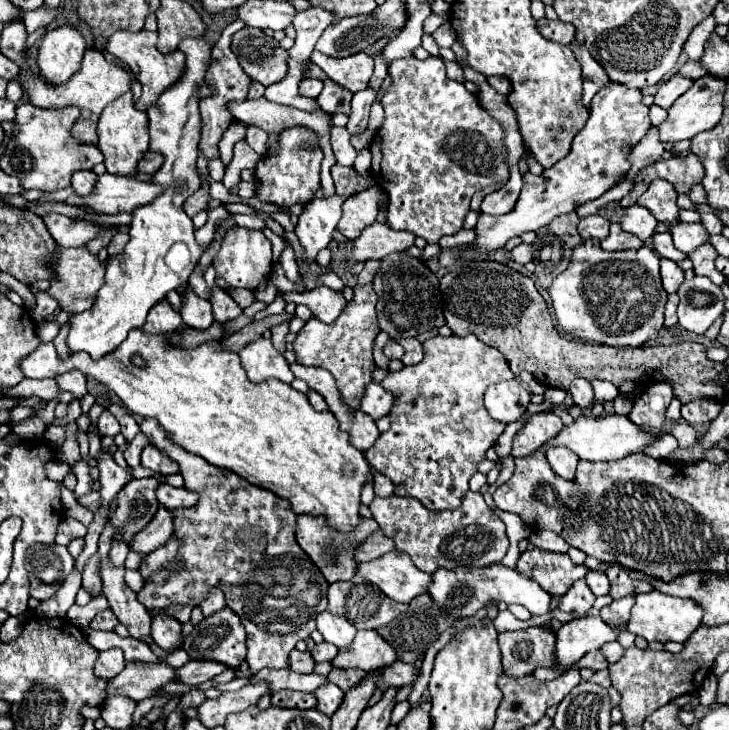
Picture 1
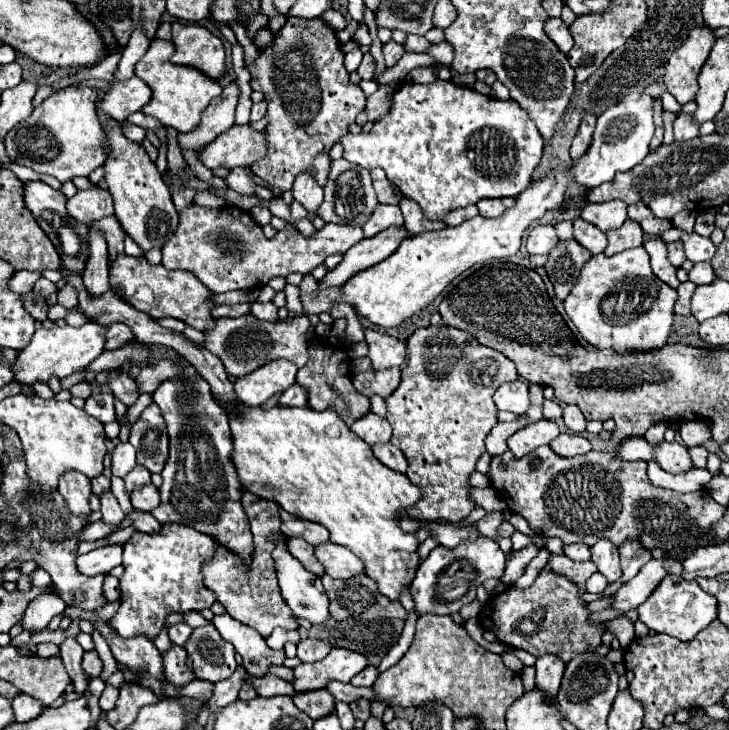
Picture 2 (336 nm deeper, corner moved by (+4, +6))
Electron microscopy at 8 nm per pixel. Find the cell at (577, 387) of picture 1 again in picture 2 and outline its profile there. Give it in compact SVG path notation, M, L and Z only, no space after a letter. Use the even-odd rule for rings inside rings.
M565 405L563 407L563 421L573 433L581 433L587 427L587 419L577 405Z

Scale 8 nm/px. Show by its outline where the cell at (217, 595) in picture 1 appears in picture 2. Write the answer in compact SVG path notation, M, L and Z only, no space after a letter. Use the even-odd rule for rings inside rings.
M229 613L215 615L211 621L221 637L229 641L243 657L243 667L249 675L265 675L269 665L283 665L285 651L273 651L255 629L239 623Z

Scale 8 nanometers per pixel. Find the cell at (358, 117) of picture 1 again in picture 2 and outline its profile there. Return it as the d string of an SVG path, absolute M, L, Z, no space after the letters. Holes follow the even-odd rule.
M365 53L365 57L363 57L357 73L361 75L363 81L371 81L373 79L373 75L375 75L375 59L371 57L371 53Z

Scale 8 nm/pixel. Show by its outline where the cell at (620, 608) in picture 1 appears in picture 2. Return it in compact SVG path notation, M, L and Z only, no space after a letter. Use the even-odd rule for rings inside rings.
M621 545L619 547L619 553L621 553L621 567L623 567L623 575L621 575L621 581L627 583L631 581L639 569L651 559L651 553L647 553L647 549L639 549L639 545Z

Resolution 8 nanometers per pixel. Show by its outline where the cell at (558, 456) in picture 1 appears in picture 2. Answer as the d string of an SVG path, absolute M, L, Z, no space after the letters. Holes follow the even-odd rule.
M561 433L559 437L555 437L549 445L559 457L575 457L575 455L583 455L587 451L591 451L591 443L589 439L585 439L583 435L571 435L571 433Z

